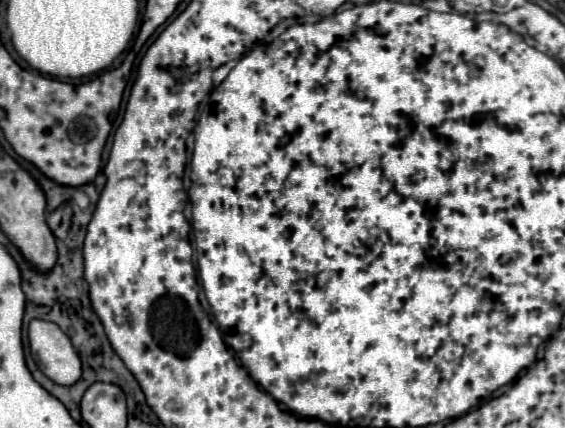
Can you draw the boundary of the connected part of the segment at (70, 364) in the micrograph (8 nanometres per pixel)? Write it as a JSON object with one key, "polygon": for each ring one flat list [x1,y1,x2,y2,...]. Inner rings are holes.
{"polygon":[[33,319,29,323,31,355,39,369,57,385,73,385,81,377,81,359,69,337,51,321]]}

